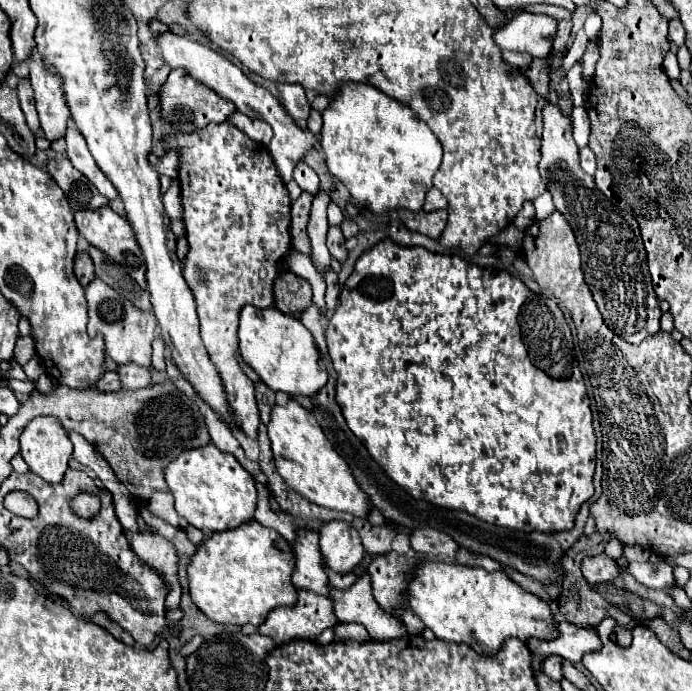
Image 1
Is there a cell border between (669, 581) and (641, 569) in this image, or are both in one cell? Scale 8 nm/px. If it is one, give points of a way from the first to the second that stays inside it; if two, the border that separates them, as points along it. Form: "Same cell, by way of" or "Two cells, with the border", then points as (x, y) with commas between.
Same cell, by way of (660, 579)

